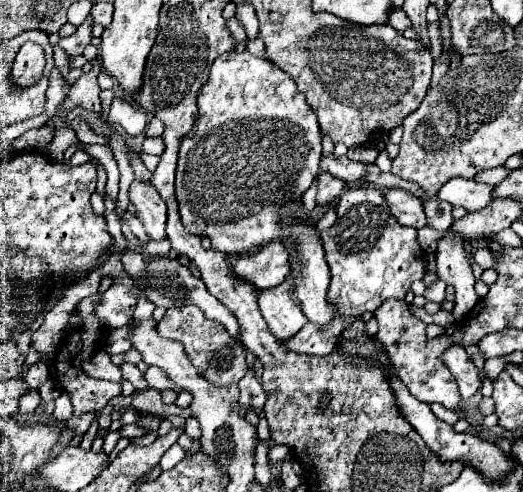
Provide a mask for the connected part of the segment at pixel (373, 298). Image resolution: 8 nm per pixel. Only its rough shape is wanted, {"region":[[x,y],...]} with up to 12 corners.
{"region":[[349,188],[321,232],[337,318],[287,350],[331,354],[343,330],[425,276],[417,230],[381,190]]}

